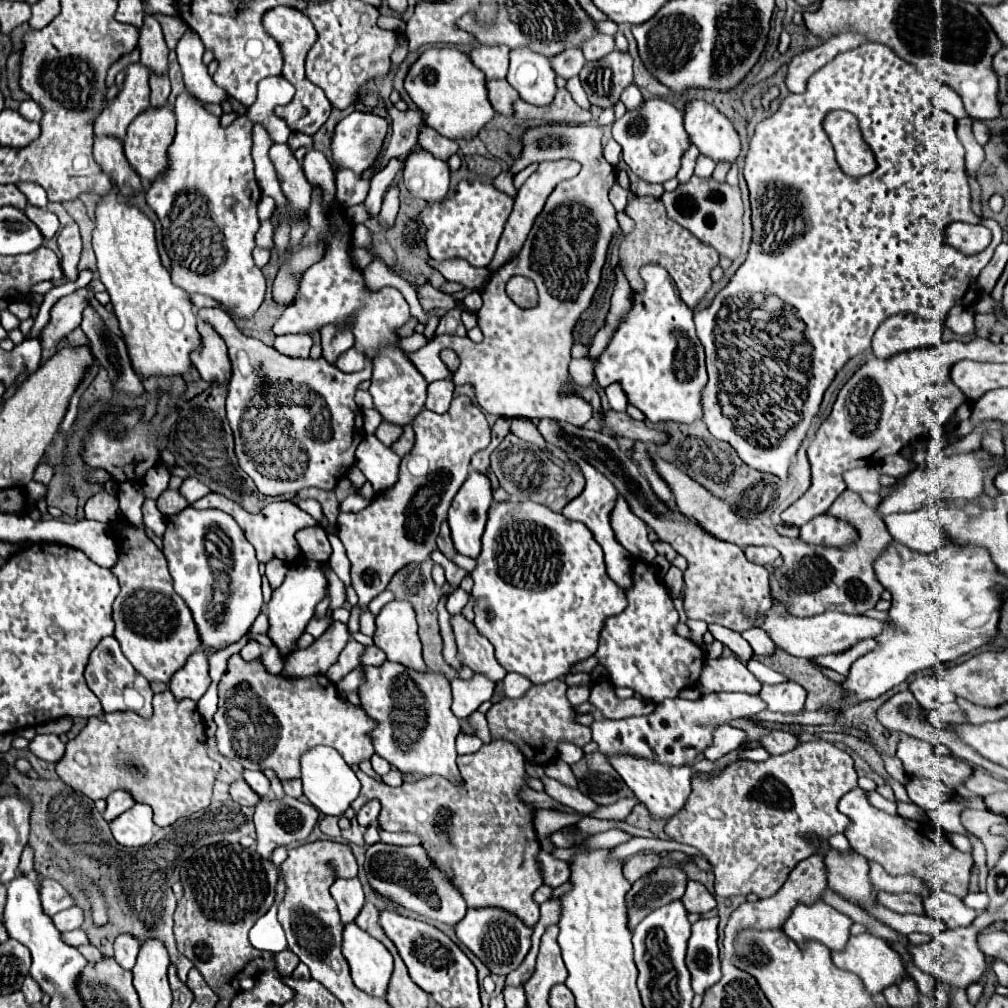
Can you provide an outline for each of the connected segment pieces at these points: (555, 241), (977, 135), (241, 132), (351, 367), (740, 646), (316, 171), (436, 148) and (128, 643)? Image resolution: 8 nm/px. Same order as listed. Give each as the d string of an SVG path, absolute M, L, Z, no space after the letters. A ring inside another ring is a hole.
M587 123L587 125L545 125L545 127L533 127L527 129L523 135L523 153L511 167L511 173L517 173L525 169L529 163L537 161L555 161L555 159L575 159L581 163L579 175L575 175L569 181L563 181L557 185L551 193L551 197L545 203L545 209L537 217L525 247L517 261L503 265L495 275L491 275L489 283L483 287L483 307L479 309L479 327L485 335L481 343L464 343L464 339L451 335L436 336L425 347L421 347L415 353L409 353L417 369L427 381L437 381L451 377L455 385L471 383L475 385L477 403L485 413L493 413L499 417L527 417L527 419L555 419L563 423L571 423L577 427L583 427L593 417L593 407L573 389L565 391L567 385L573 385L573 379L569 375L569 363L571 363L571 347L573 347L573 327L577 325L583 311L589 309L593 295L601 283L601 269L607 259L607 247L617 233L619 225L615 219L615 207L609 201L609 189L613 187L617 179L615 167L611 167L601 149L601 135L603 129L599 125ZM513 275L523 275L535 281L537 285L537 305L523 309L505 293L505 285ZM441 349L453 349L461 361L461 365L455 371L449 371L449 367L441 359Z
M980 120L973 121L972 133L974 135L975 140L982 146L989 140L990 137L988 127L983 121Z
M187 91L175 101L177 135L169 149L169 171L145 193L147 205L163 225L163 245L171 259L171 279L177 287L189 293L201 293L215 299L223 311L239 319L251 319L265 295L265 277L255 267L251 251L259 229L257 203L261 199L253 163L253 123L245 116L238 117L229 127L221 127L219 117L199 109L199 101Z
M351 347L351 349L347 349L345 353L339 355L335 367L341 369L343 373L355 373L355 371L361 371L361 369L365 367L365 355L363 355L357 347Z
M709 625L709 631L713 633L715 639L719 639L723 645L727 645L741 661L749 661L753 659L753 649L749 647L749 643L741 637L741 633L735 633L731 629L725 629L721 625Z
M309 149L305 159L303 159L303 171L307 175L307 179L311 181L311 185L321 185L323 187L323 197L327 203L337 203L335 199L335 177L333 177L333 169L327 161L327 157L321 151Z
M423 127L421 129L421 133L419 133L419 145L425 151L433 153L437 159L443 159L443 161L447 161L451 155L455 155L459 151L459 147L457 147L455 141L445 139L437 131L433 131L431 127Z
M121 521L113 537L119 547L117 563L111 573L121 585L121 593L113 603L113 637L119 641L123 655L147 679L169 683L175 671L183 667L187 657L201 649L201 637L193 621L193 613L185 601L173 591L167 559L161 549L147 537L145 525Z

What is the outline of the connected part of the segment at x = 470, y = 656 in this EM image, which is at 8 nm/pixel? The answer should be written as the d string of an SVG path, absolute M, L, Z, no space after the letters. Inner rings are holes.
M459 613L451 617L451 627L457 643L457 655L463 659L463 663L491 681L501 681L505 677L505 669L497 663L493 645L477 631L473 621L467 621Z

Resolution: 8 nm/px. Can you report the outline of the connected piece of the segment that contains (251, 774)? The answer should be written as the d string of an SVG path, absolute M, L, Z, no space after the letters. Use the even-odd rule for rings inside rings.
M245 769L243 777L249 783L249 787L253 787L253 791L257 791L257 795L261 795L261 797L269 795L269 779L263 775L263 771Z

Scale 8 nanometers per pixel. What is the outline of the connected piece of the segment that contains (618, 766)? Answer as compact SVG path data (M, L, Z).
M740 746L715 762L703 758L697 763L685 765L685 767L669 767L669 765L661 765L661 763L647 763L645 759L635 759L635 757L627 757L627 755L611 757L609 763L623 777L623 781L633 791L633 795L647 807L651 819L653 821L663 821L663 819L671 819L673 815L677 815L685 807L685 803L691 795L691 781L689 781L691 775L696 772L709 772L722 767L734 761L743 751L744 749Z

